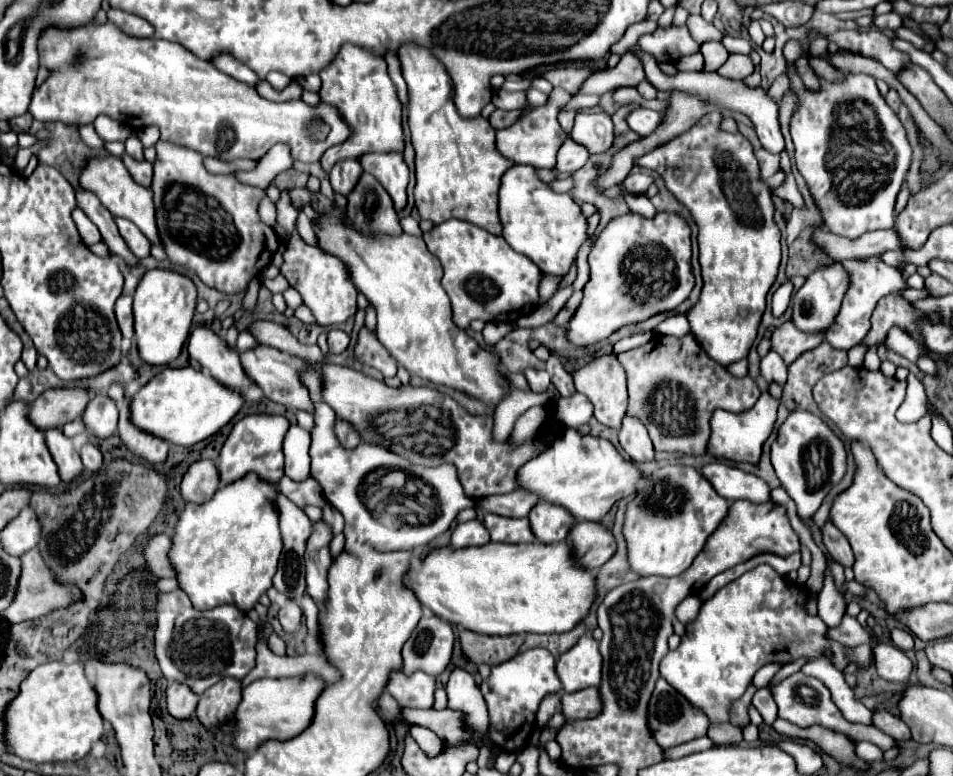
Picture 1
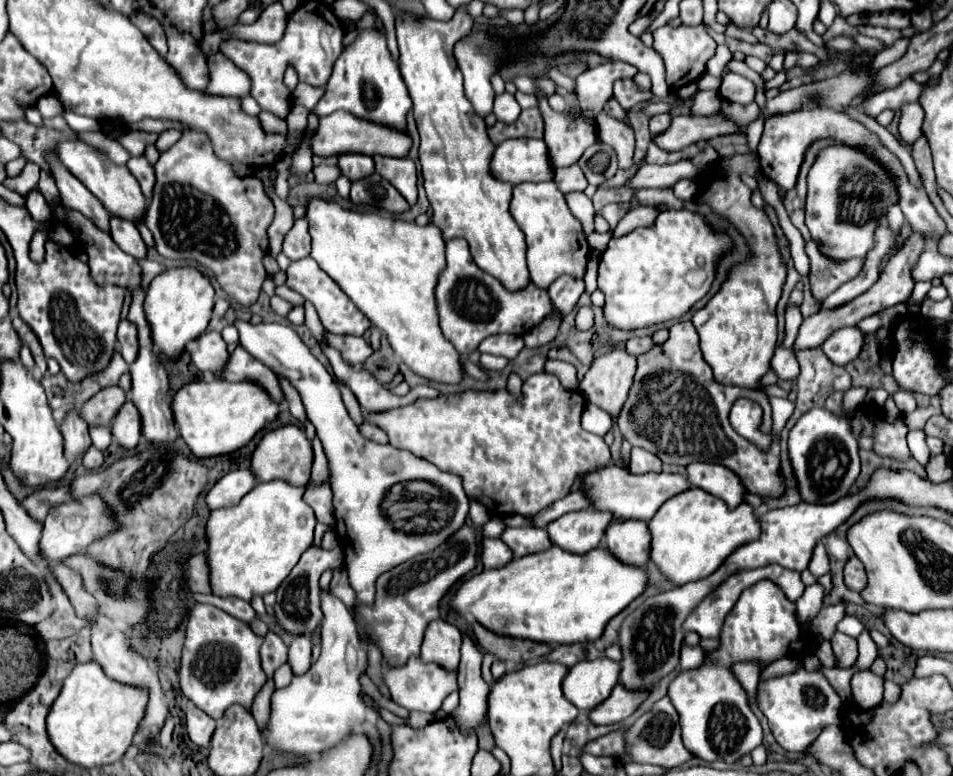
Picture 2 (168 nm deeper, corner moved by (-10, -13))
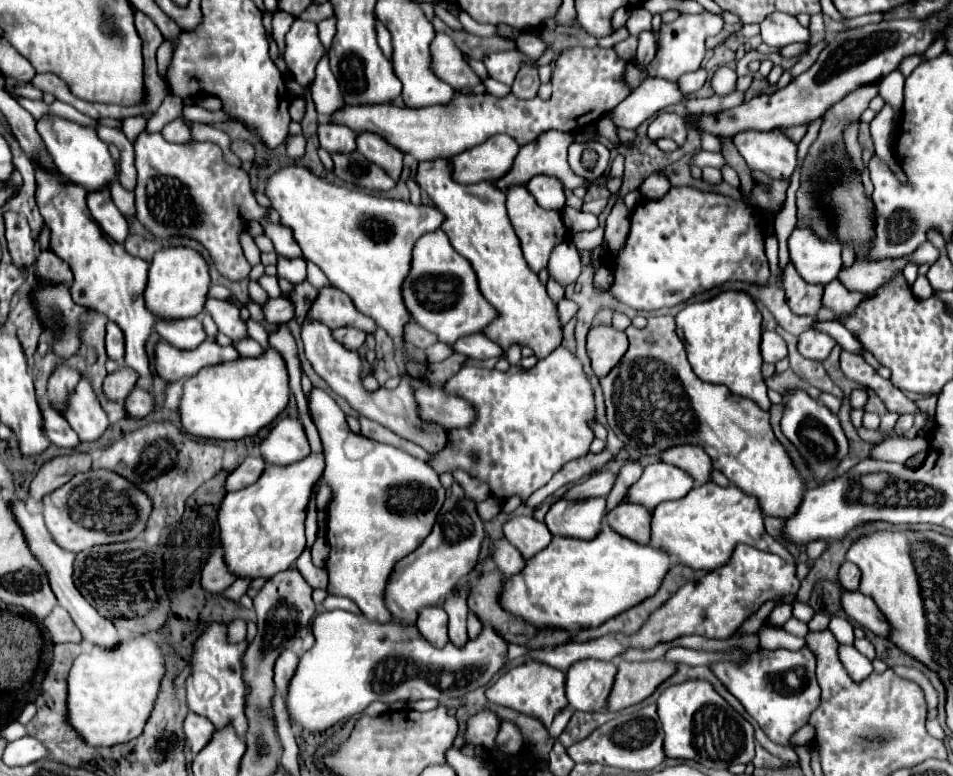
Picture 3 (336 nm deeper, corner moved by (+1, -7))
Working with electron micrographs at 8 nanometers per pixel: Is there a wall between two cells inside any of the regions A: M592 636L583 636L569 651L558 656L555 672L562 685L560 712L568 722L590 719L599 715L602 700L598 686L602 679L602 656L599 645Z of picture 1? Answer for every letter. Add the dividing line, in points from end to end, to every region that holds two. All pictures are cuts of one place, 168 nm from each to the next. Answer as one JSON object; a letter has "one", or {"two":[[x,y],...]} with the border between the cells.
{"A":{"two":[[597,687],[590,686],[574,692],[562,693]]}}

